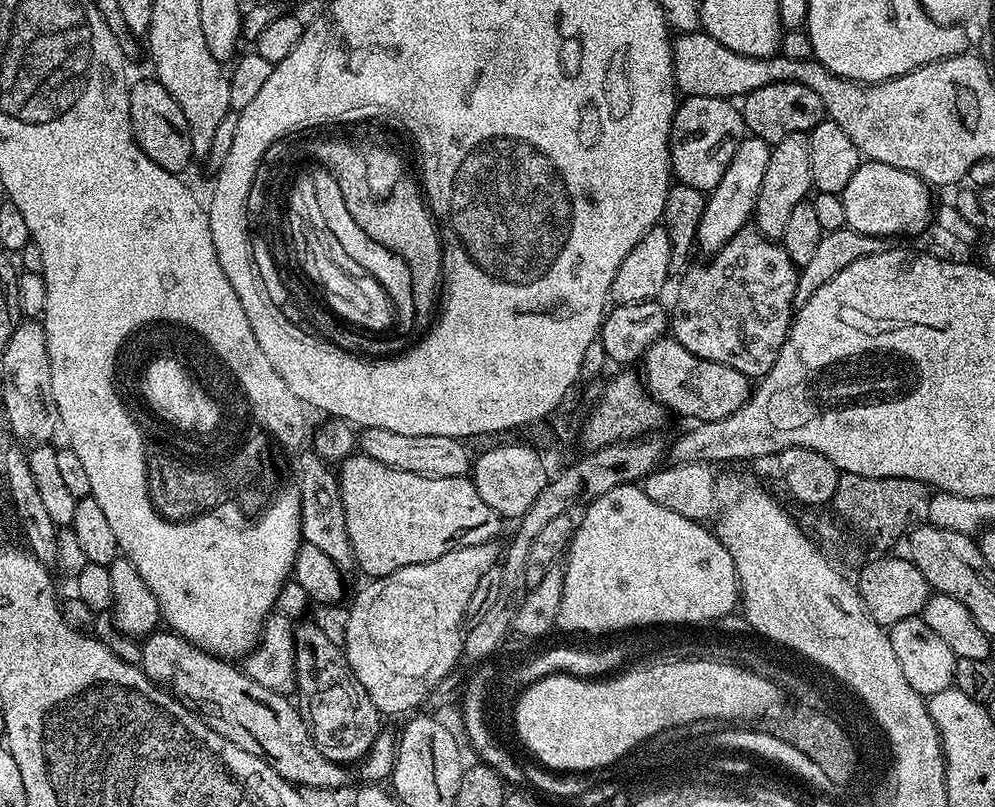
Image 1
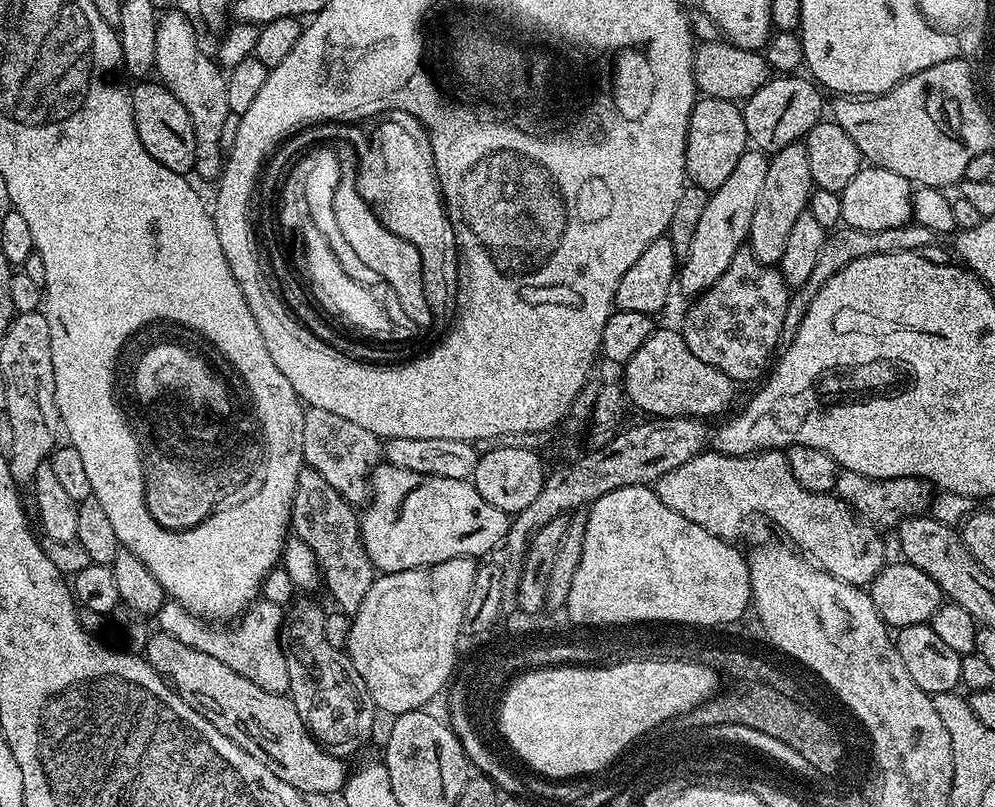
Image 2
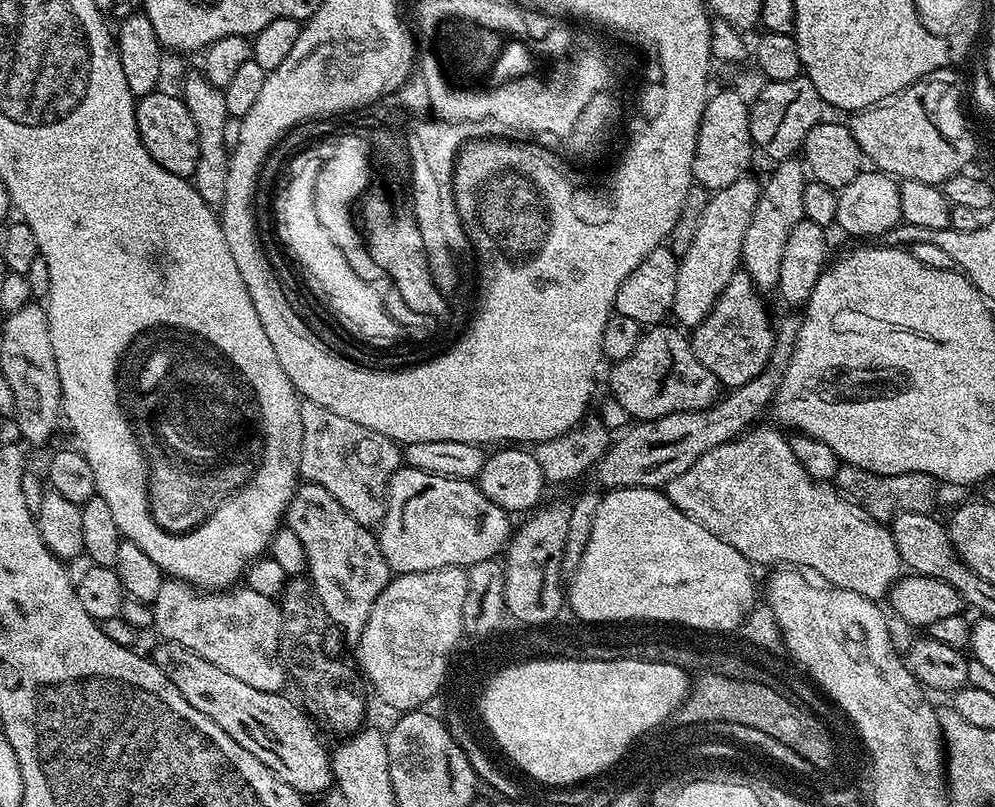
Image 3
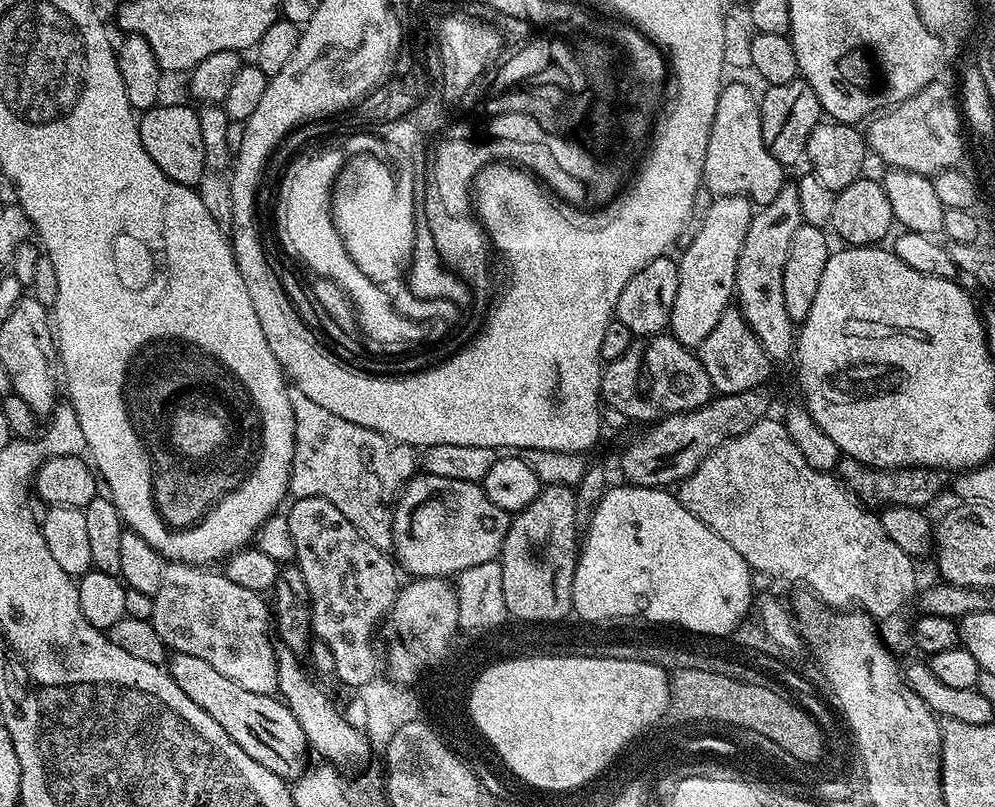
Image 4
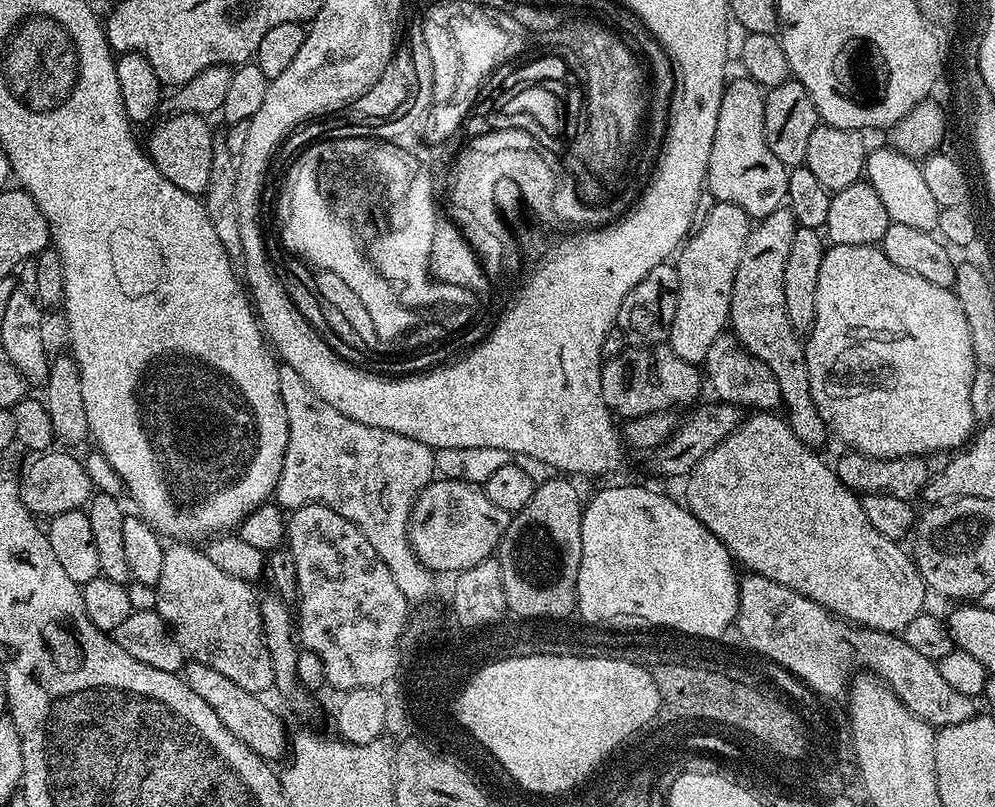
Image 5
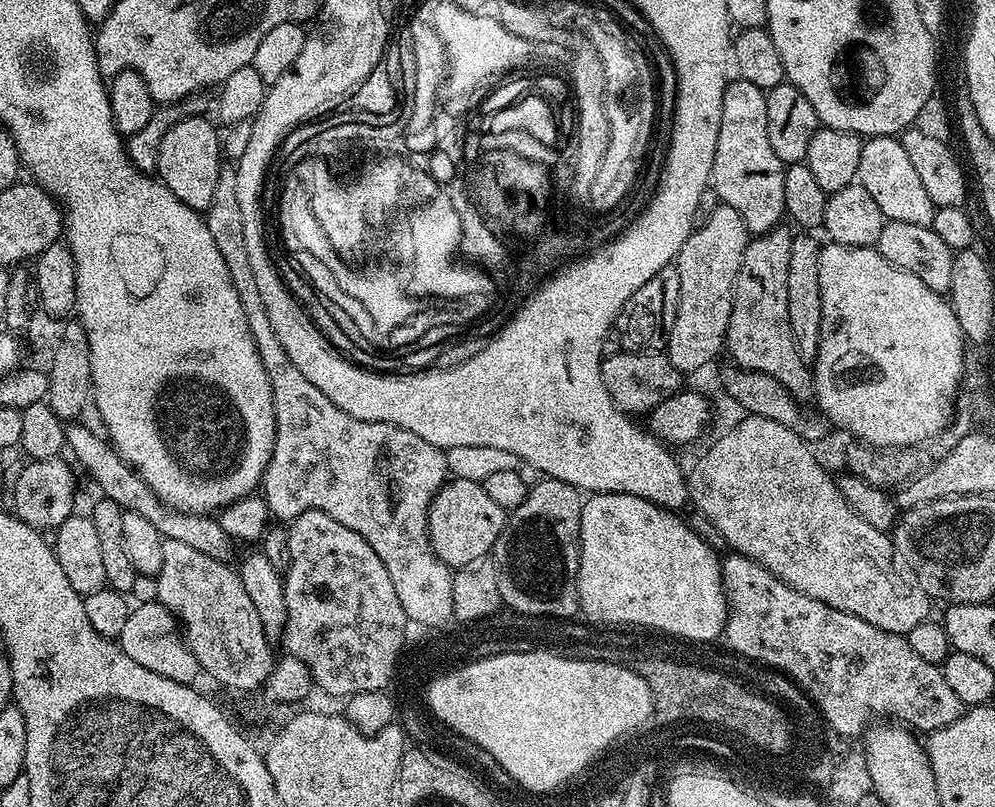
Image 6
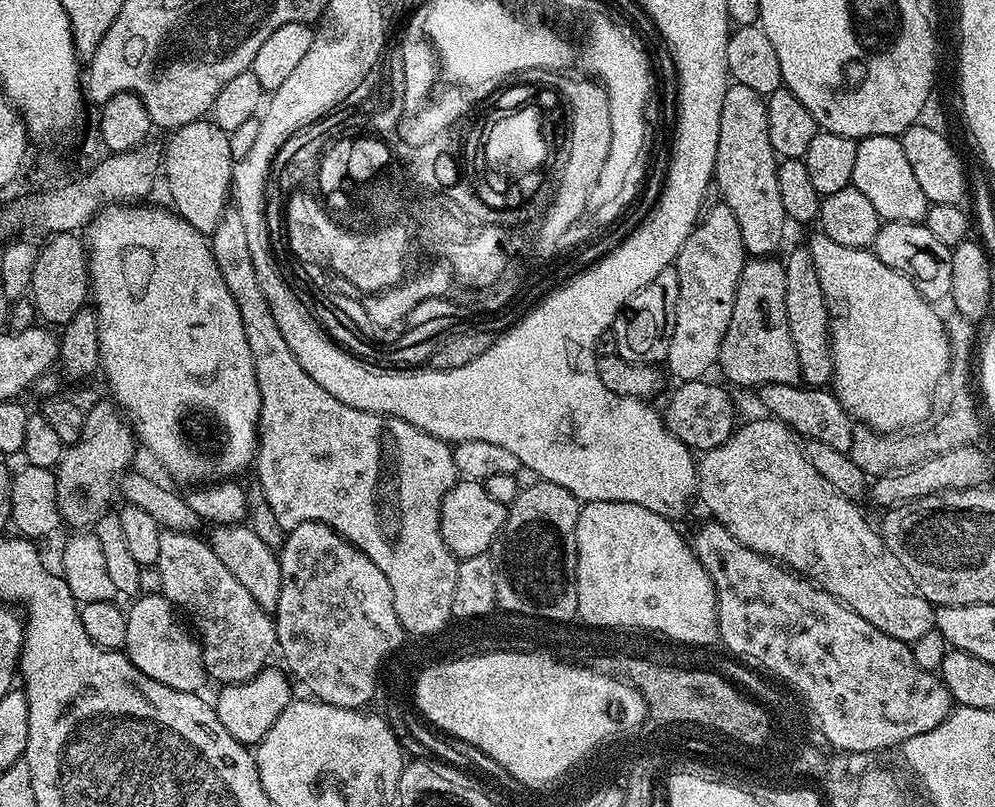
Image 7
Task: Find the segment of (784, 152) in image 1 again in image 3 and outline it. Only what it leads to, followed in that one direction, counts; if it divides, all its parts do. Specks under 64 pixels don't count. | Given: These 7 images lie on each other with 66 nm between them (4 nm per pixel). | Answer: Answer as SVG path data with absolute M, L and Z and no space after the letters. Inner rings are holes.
M799 159L781 160L775 165L776 168L768 176L768 181L763 181L758 198L758 206L754 206L754 218L750 218L750 226L746 230L746 238L742 238L742 261L743 271L756 284L757 289L775 289L778 282L778 273L782 267L782 253L786 250L786 242L790 238L790 230L798 226L798 222L804 219L802 210L802 190L807 186L809 177L806 175L806 168Z

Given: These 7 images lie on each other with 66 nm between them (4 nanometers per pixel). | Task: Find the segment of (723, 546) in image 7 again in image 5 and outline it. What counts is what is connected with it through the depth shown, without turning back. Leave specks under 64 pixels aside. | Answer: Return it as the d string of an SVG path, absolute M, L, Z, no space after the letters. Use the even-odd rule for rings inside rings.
M748 574L741 579L740 582L740 601L738 602L738 610L736 611L736 623L734 625L735 631L740 631L740 636L745 640L747 647L755 652L757 656L765 656L774 662L778 662L778 666L782 666L786 670L790 670L804 685L825 701L832 702L832 700L840 700L849 695L850 681L853 679L852 664L866 666L869 673L875 674L879 679L883 680L889 688L892 689L898 699L912 711L918 718L922 718L926 723L932 725L933 728L939 730L946 726L958 726L958 722L966 722L970 718L978 715L978 708L976 708L977 701L971 696L962 694L959 690L954 690L954 686L949 686L942 678L942 674L938 674L938 666L935 660L924 657L918 654L918 650L914 650L910 646L906 646L903 635L893 634L891 632L875 632L872 628L861 628L847 620L841 620L839 616L832 615L828 609L822 607L818 602L814 602L810 598L806 598L802 594L798 594L794 590L790 590L786 586L782 586L778 582L774 582L765 576L757 576L755 574Z

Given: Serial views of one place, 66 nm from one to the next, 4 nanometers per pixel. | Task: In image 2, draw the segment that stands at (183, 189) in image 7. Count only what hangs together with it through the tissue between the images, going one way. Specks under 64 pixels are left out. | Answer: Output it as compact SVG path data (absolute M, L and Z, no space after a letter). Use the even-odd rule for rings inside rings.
M148 82L137 83L140 85L136 89L133 87L130 92L134 126L138 130L138 138L142 138L142 146L146 146L150 158L162 162L162 166L166 166L166 170L174 170L185 174L191 173L196 166L196 159L194 158L194 126L190 122L190 114L186 114L186 106L182 106L182 102L178 102L178 98L174 98L174 94L170 94L170 90L163 83L144 83Z

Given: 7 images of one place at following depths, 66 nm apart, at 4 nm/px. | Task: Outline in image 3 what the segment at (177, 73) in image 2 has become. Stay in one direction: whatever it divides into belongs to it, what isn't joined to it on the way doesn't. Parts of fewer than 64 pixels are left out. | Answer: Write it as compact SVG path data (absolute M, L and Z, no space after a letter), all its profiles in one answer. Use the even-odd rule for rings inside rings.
M196 74L185 82L182 99L190 110L190 118L194 118L194 126L198 130L198 166L190 179L207 204L223 205L226 198L226 178L230 178L232 161L230 149L226 146L226 122L230 117L223 91L215 88L203 74Z

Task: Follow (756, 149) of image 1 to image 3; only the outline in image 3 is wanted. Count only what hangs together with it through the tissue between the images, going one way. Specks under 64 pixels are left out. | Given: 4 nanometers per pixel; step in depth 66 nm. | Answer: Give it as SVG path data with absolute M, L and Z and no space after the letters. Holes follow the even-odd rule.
M745 174L741 180L715 189L709 195L706 210L702 210L702 218L698 222L698 234L694 234L690 250L679 257L678 286L671 315L674 320L676 316L675 323L681 329L691 330L702 323L722 290L726 290L726 282L730 282L730 278L741 267L742 238L746 238L750 218L754 218L754 206L758 206L761 187L759 179L756 181L752 174Z

